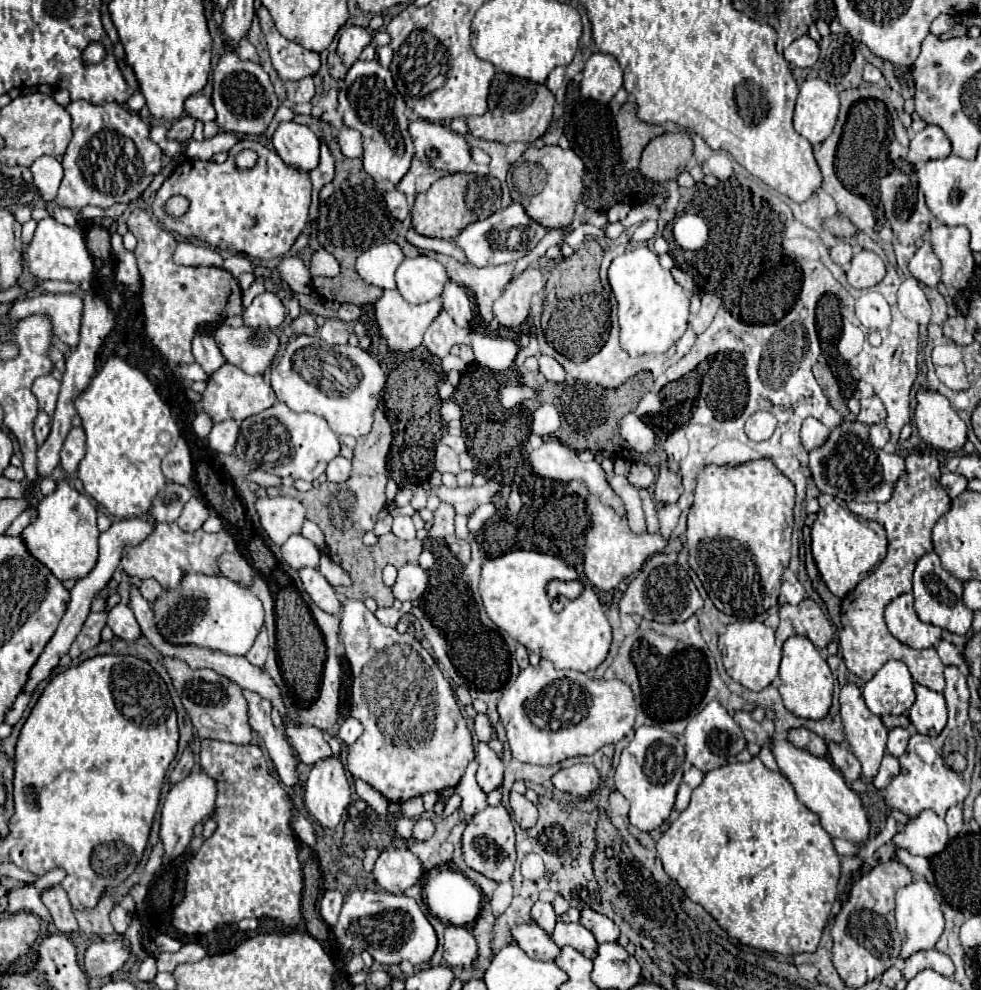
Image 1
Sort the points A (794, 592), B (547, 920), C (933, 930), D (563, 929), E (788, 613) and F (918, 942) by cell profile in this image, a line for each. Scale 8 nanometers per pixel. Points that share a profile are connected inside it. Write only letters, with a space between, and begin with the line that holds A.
A
B
C F
D
E

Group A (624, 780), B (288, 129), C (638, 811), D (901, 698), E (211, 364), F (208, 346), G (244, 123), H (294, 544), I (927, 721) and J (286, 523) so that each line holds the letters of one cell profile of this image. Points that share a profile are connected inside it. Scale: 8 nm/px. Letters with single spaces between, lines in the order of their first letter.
A C
B
D
E F
G
H
I
J

